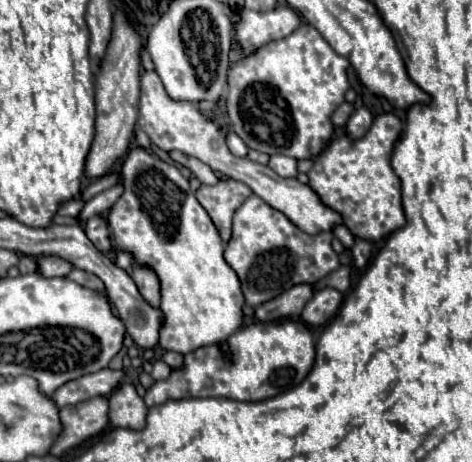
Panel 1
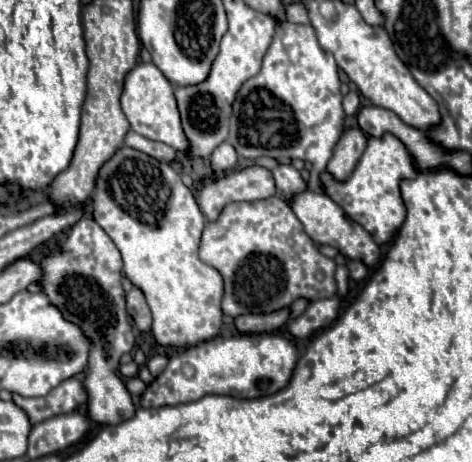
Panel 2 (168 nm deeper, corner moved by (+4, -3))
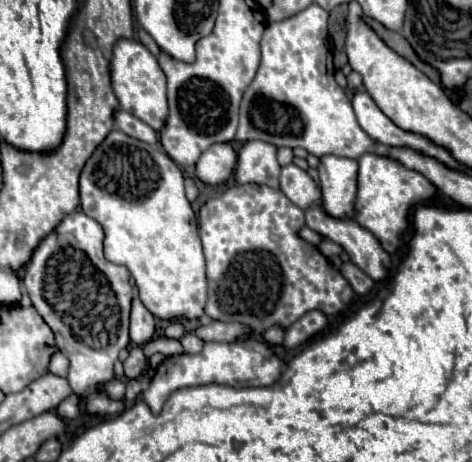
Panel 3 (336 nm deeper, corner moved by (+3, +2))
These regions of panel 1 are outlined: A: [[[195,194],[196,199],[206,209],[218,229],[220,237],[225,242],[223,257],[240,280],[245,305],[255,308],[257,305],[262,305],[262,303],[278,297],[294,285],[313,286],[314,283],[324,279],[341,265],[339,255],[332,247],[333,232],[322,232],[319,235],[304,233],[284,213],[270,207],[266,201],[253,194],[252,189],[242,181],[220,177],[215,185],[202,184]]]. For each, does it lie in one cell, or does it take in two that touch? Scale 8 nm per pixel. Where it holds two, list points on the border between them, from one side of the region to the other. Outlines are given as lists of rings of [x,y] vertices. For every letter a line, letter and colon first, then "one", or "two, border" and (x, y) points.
A: two, border (253, 194), (250, 194), (233, 212), (231, 232), (227, 242)

